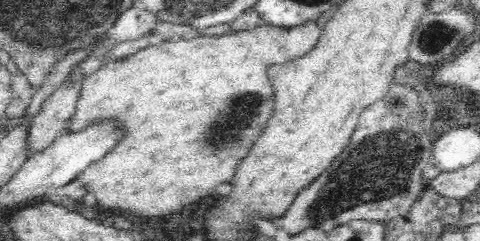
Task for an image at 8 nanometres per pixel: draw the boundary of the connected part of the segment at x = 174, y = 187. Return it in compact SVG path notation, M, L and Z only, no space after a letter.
M322 17L288 28L259 22L254 27L211 37L197 32L188 38L152 43L122 60L101 64L83 79L84 87L68 128L80 129L98 115L105 115L123 121L128 133L112 155L92 163L78 179L92 185L100 207L126 207L126 211L138 215L168 215L208 195L218 183L230 181L236 161L244 159L272 117L274 93L268 68L291 63L314 51L324 35L325 20Z

